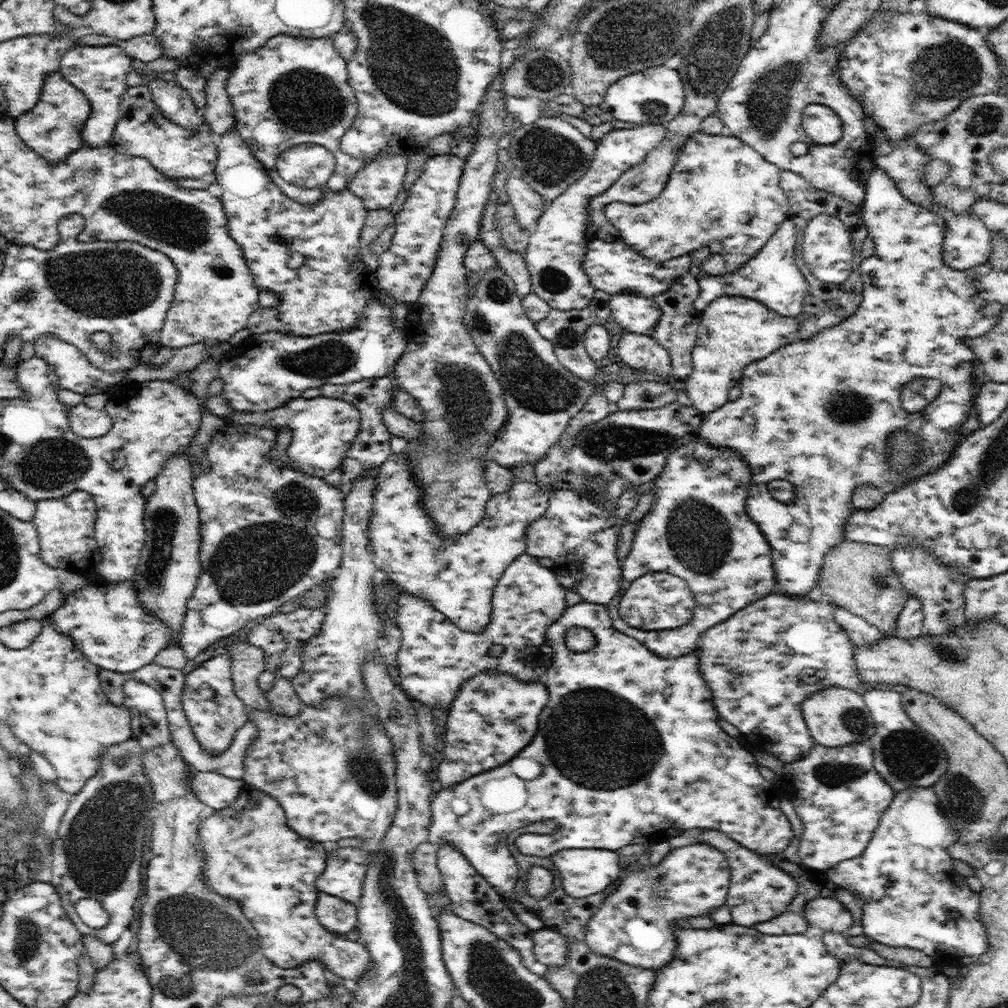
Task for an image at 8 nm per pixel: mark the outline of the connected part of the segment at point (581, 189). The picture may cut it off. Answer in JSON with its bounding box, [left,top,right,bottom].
[522,124,666,311]

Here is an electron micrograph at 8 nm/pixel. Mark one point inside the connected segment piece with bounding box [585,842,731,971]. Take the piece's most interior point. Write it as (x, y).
(634, 925)

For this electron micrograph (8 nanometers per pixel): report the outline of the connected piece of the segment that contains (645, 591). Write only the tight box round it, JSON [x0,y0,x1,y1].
[619,571,695,631]

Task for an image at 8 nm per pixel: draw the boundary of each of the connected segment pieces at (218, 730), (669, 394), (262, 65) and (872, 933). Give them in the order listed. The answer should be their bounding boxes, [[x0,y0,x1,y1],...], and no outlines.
[[182,654,250,756],[613,380,676,410],[227,35,364,206],[825,787,987,968]]

